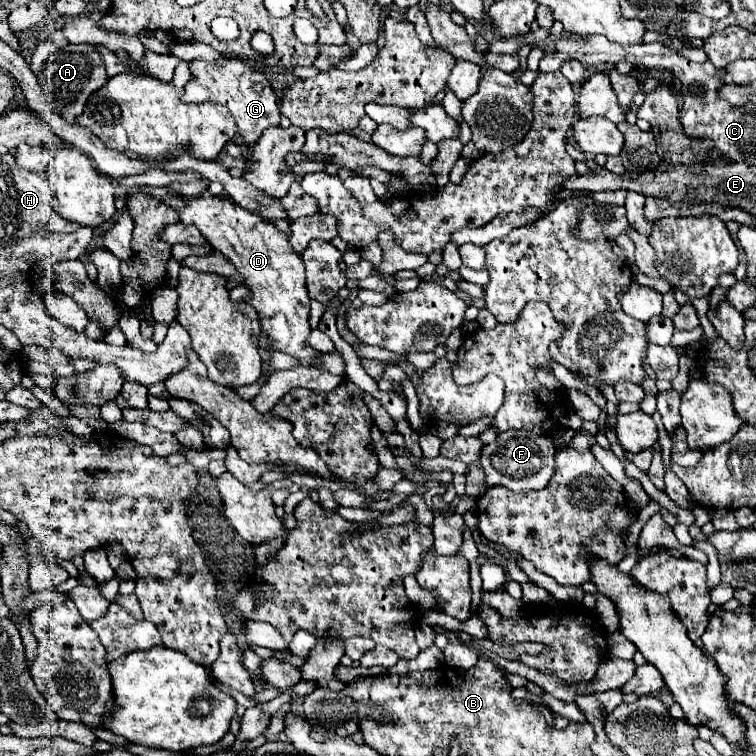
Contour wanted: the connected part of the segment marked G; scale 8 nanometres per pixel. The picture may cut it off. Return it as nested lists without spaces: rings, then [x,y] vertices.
[[[193,60],[191,62],[191,72],[197,76],[193,82],[185,86],[183,100],[201,104],[201,102],[217,102],[229,108],[237,122],[237,134],[243,138],[247,146],[253,146],[257,138],[261,136],[263,130],[269,126],[279,126],[279,106],[277,106],[277,96],[271,88],[271,82],[253,68],[253,64],[243,62],[243,60],[229,60],[223,68],[215,68],[213,64]]]

